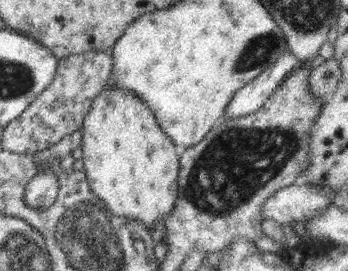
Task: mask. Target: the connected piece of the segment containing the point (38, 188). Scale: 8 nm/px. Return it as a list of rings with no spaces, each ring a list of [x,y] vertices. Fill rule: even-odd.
[[[36,172],[26,184],[25,195],[22,201],[36,210],[48,208],[54,204],[58,196],[59,182],[57,176],[51,172]]]

